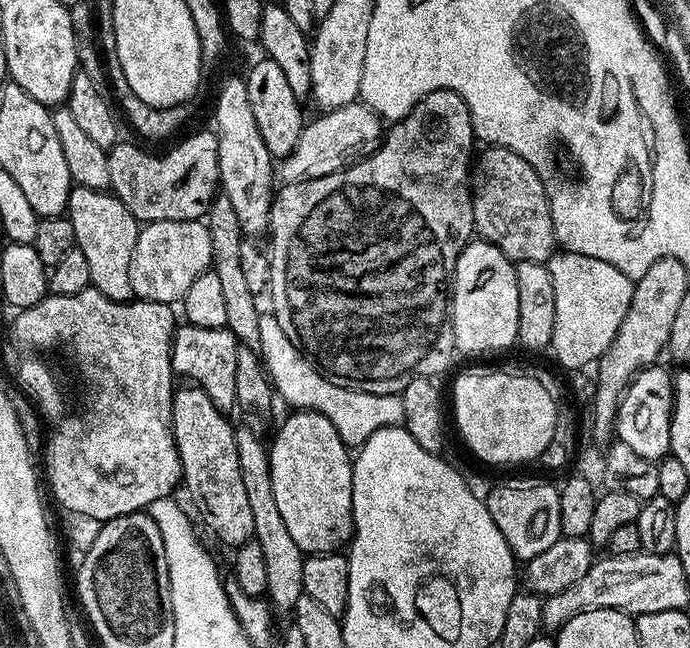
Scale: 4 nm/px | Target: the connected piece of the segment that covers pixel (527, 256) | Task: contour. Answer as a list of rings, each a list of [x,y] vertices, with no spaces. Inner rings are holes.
[[[490,146],[483,150],[470,174],[477,235],[489,244],[498,246],[515,263],[547,263],[556,243],[550,198],[541,173],[528,160],[508,148]]]

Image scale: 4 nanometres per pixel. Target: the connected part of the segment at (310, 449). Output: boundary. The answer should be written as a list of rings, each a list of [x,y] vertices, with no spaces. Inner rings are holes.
[[[296,410],[291,413],[292,417],[281,426],[276,432],[276,441],[271,441],[270,451],[268,454],[268,465],[270,466],[270,478],[274,486],[274,502],[278,502],[278,510],[282,514],[282,522],[286,522],[286,530],[290,530],[294,542],[298,542],[298,546],[306,554],[319,554],[321,552],[335,552],[343,549],[345,545],[351,541],[354,535],[352,526],[352,461],[348,445],[342,442],[342,438],[338,438],[338,430],[334,430],[334,426],[330,426],[330,418],[326,418],[317,412],[309,412],[307,410]]]

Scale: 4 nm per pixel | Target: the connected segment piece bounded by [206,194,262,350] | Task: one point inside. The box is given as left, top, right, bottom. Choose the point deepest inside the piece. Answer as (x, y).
(242, 317)

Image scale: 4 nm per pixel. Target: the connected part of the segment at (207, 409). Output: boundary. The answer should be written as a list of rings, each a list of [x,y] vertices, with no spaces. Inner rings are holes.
[[[190,384],[188,388],[180,387],[173,393],[172,419],[170,421],[173,433],[173,443],[176,455],[180,459],[182,482],[202,516],[209,530],[230,548],[240,547],[253,537],[254,516],[251,513],[250,502],[247,501],[246,486],[243,485],[242,472],[239,469],[238,448],[235,427],[231,425],[228,416],[217,409],[207,396],[203,387]]]

